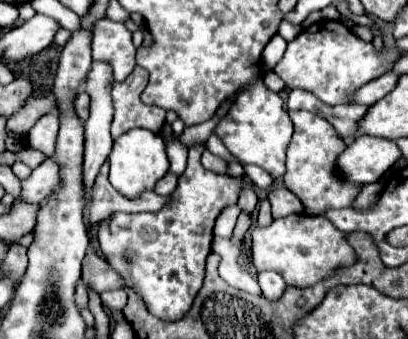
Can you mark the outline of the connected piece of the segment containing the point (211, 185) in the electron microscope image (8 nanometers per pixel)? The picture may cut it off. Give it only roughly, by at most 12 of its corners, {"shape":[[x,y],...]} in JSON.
{"shape":[[189,161],[171,205],[99,223],[105,261],[165,321],[203,285],[247,177]]}

